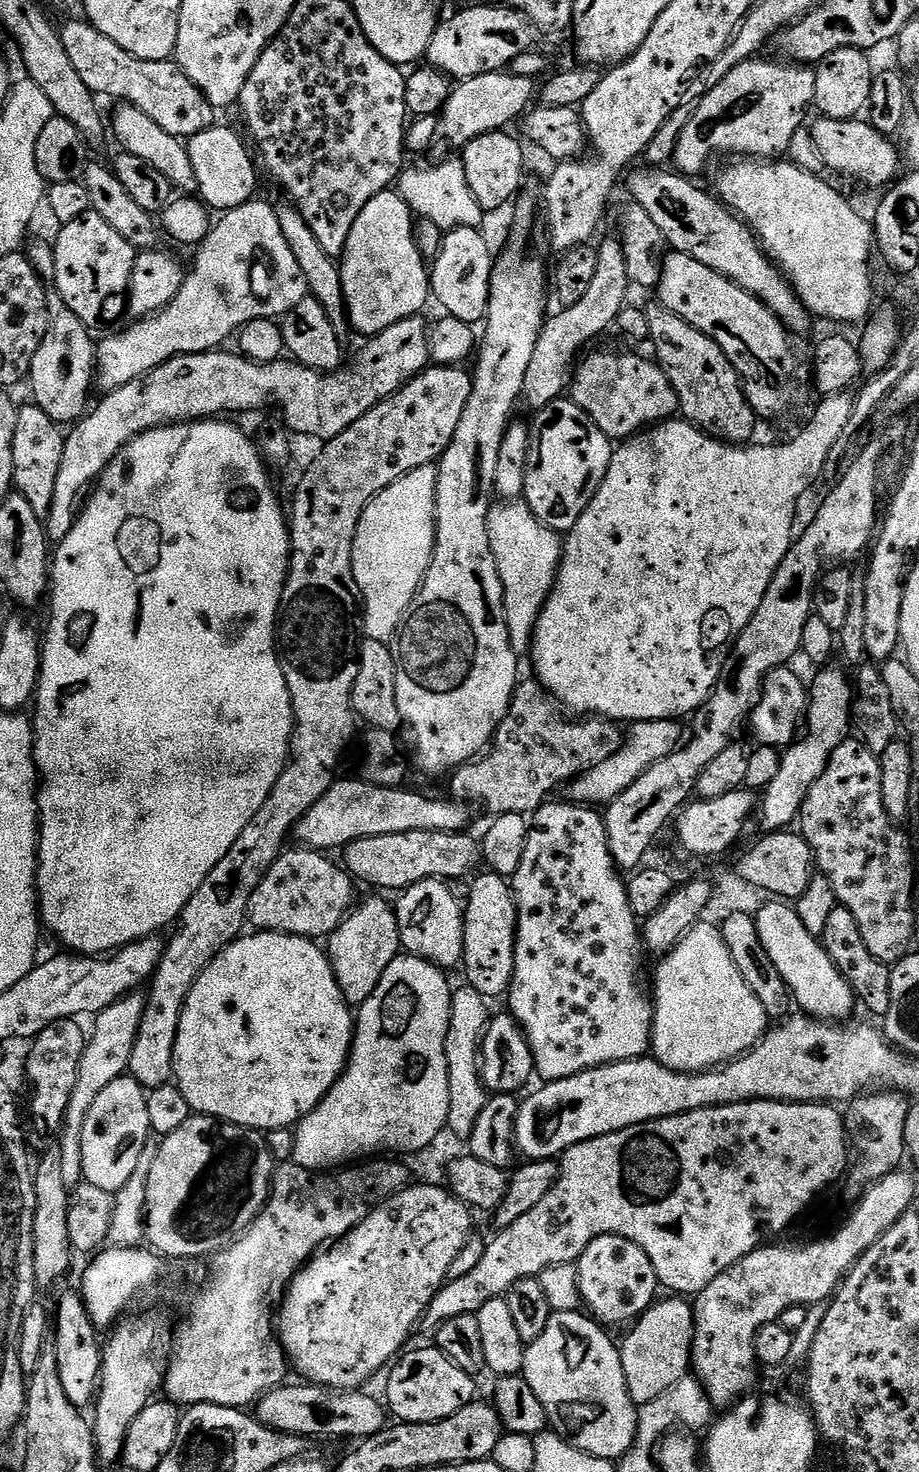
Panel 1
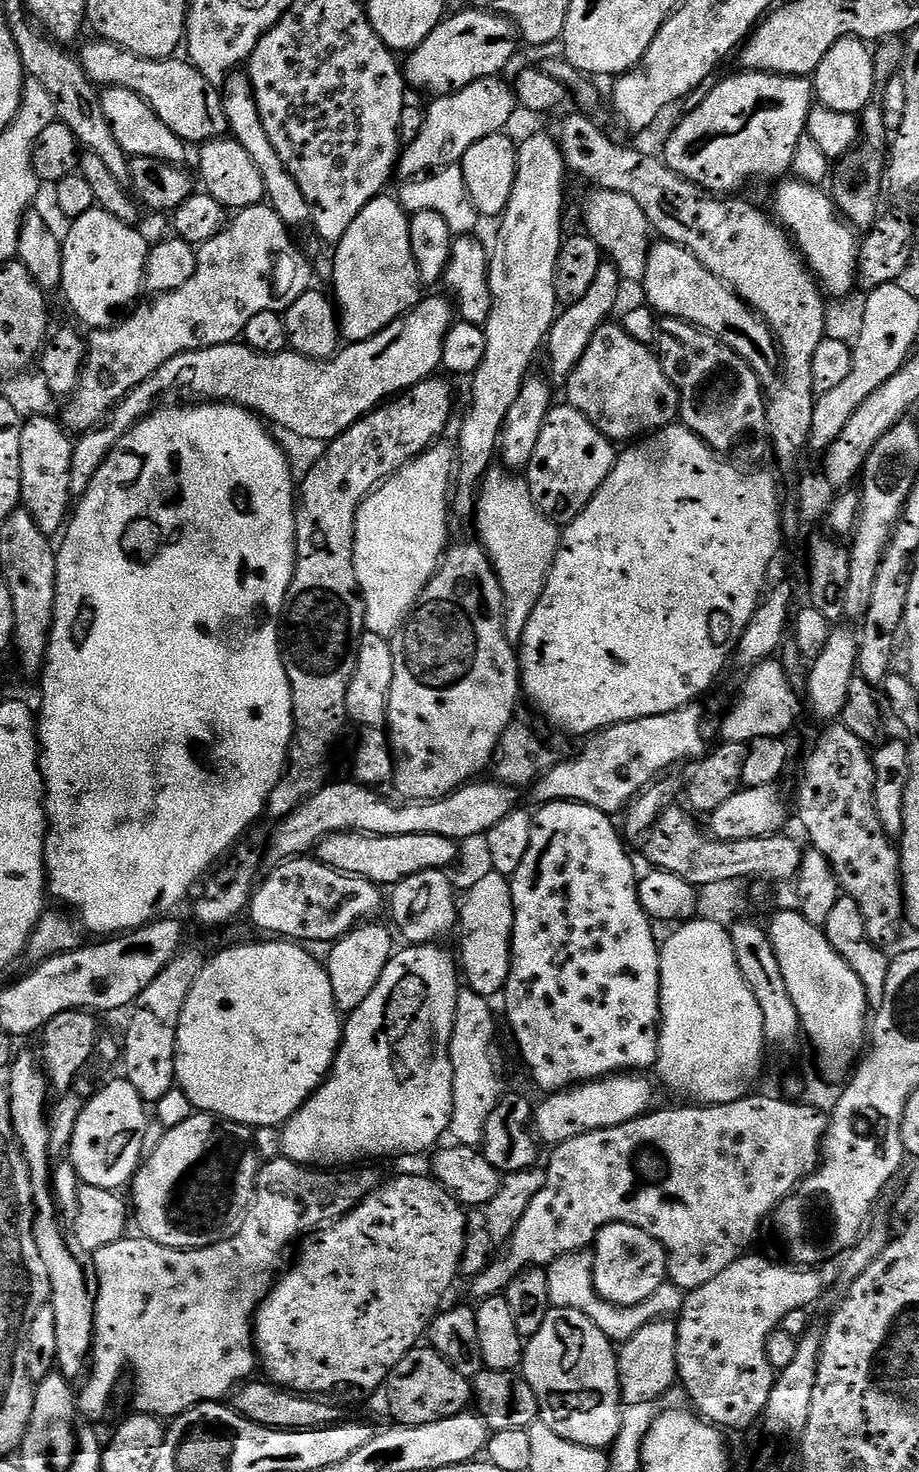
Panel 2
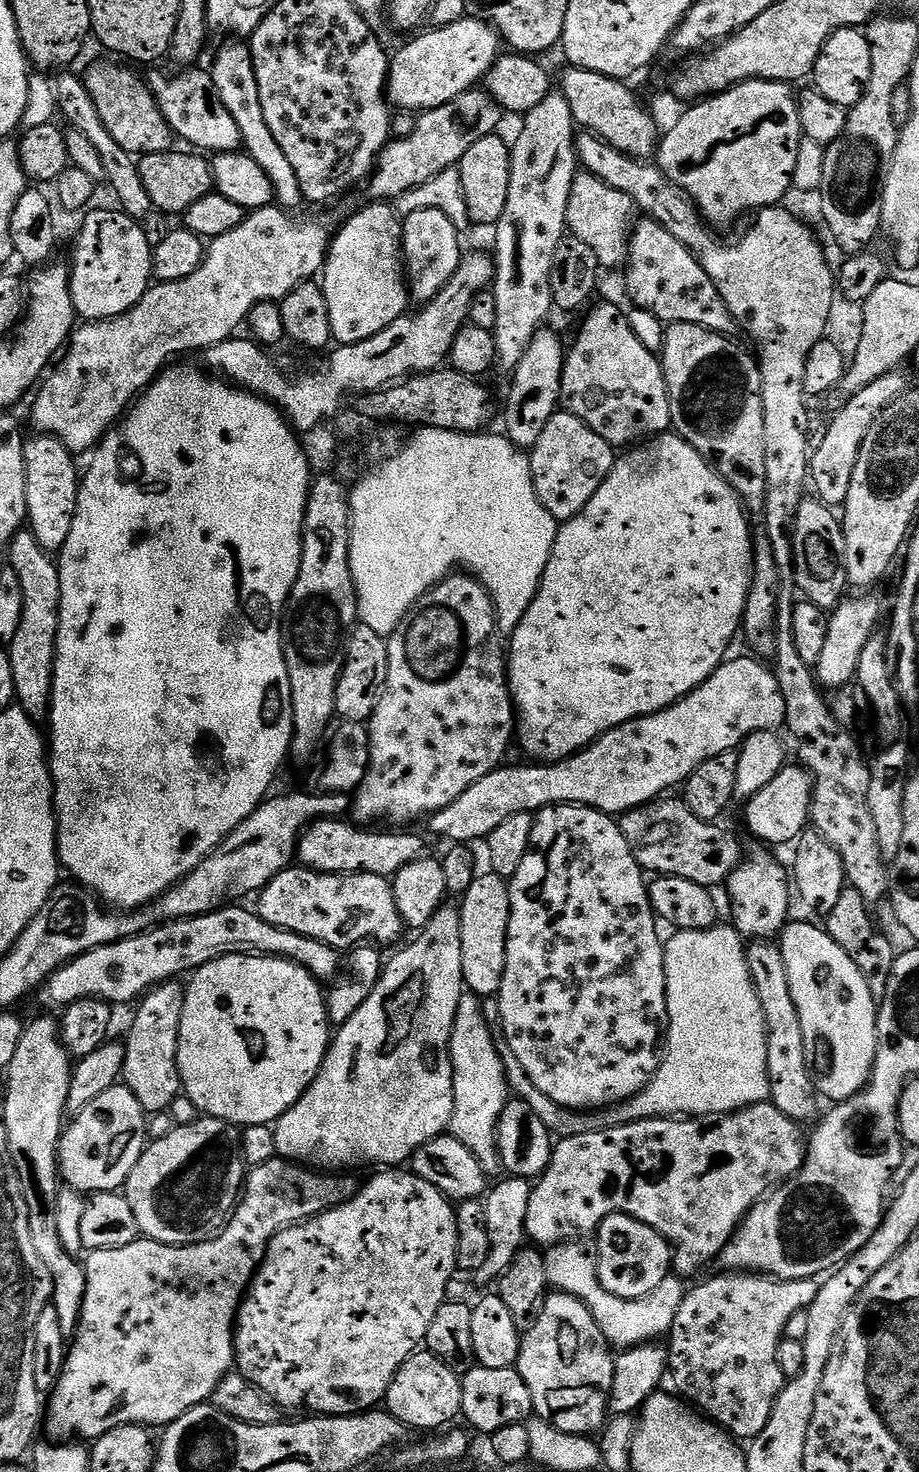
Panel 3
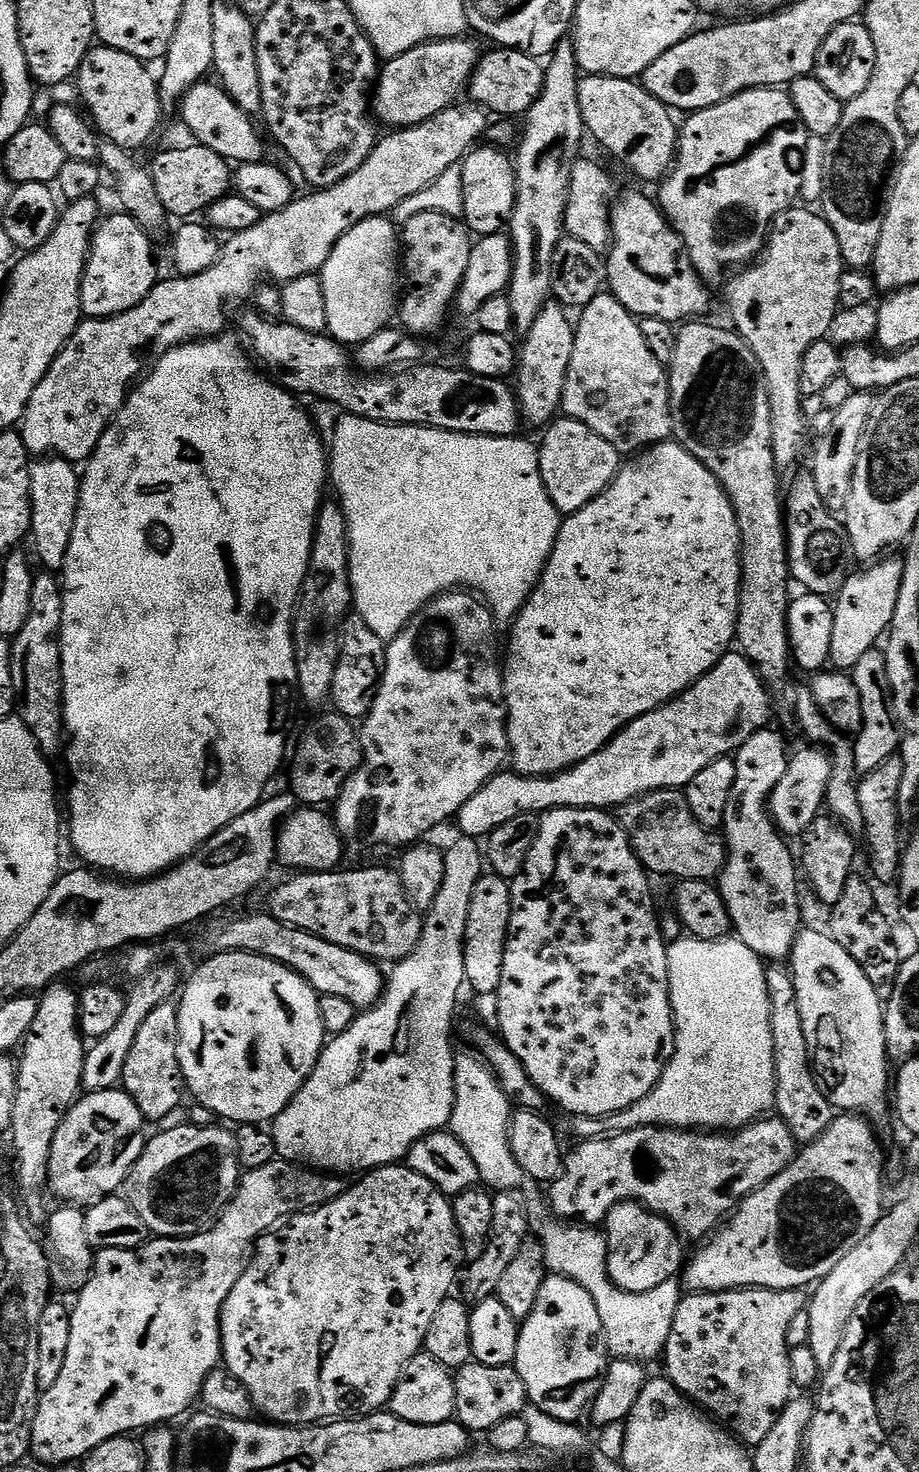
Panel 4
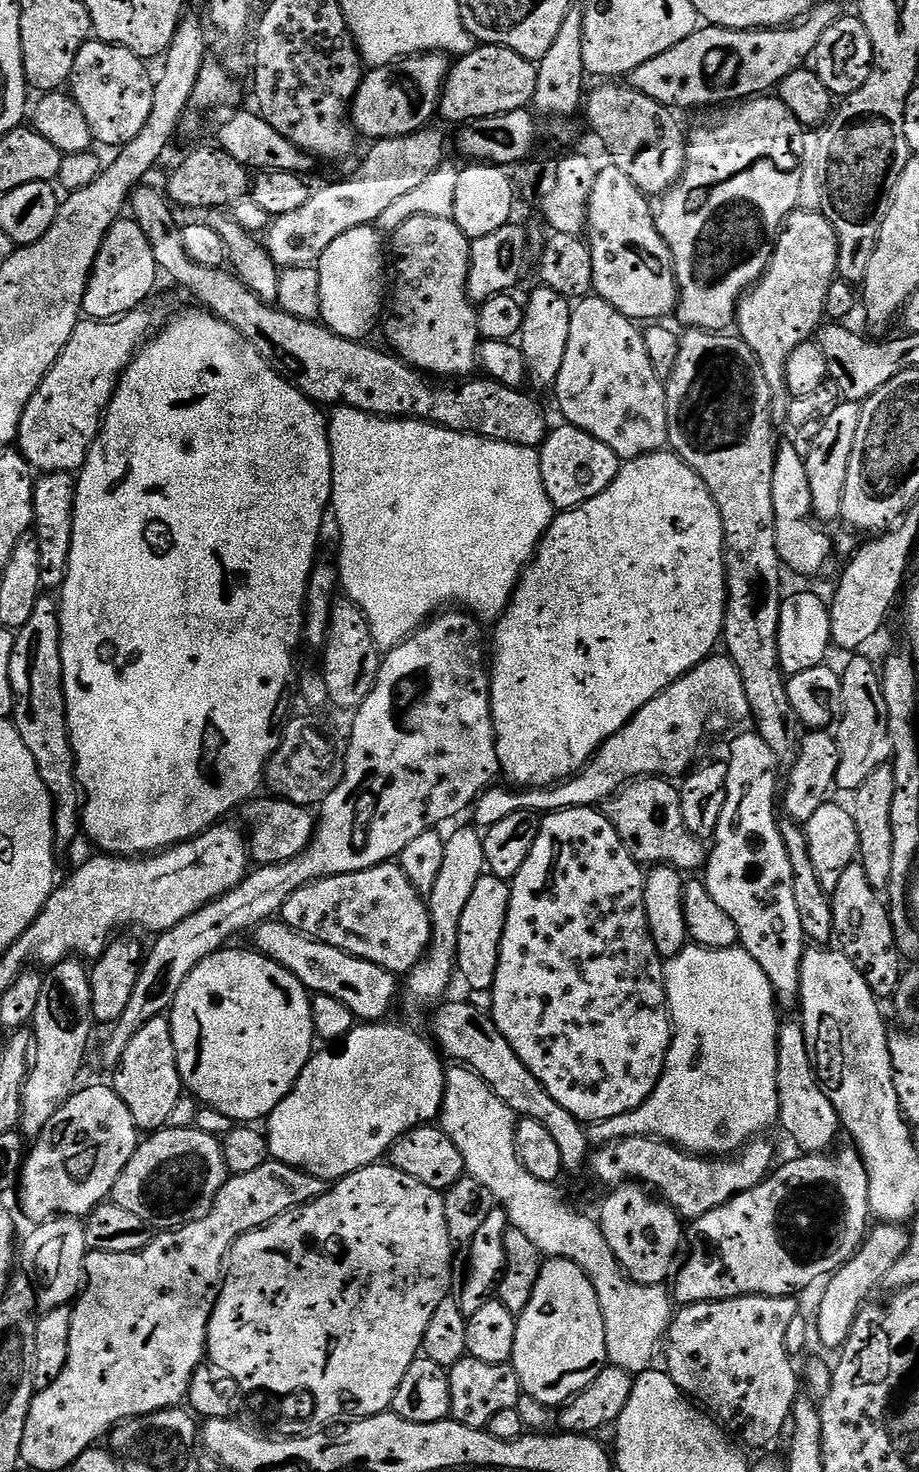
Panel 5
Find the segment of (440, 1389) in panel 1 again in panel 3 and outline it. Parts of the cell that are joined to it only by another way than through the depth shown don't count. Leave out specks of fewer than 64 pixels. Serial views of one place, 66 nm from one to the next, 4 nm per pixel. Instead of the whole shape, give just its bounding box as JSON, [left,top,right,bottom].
[386,1350,462,1430]

